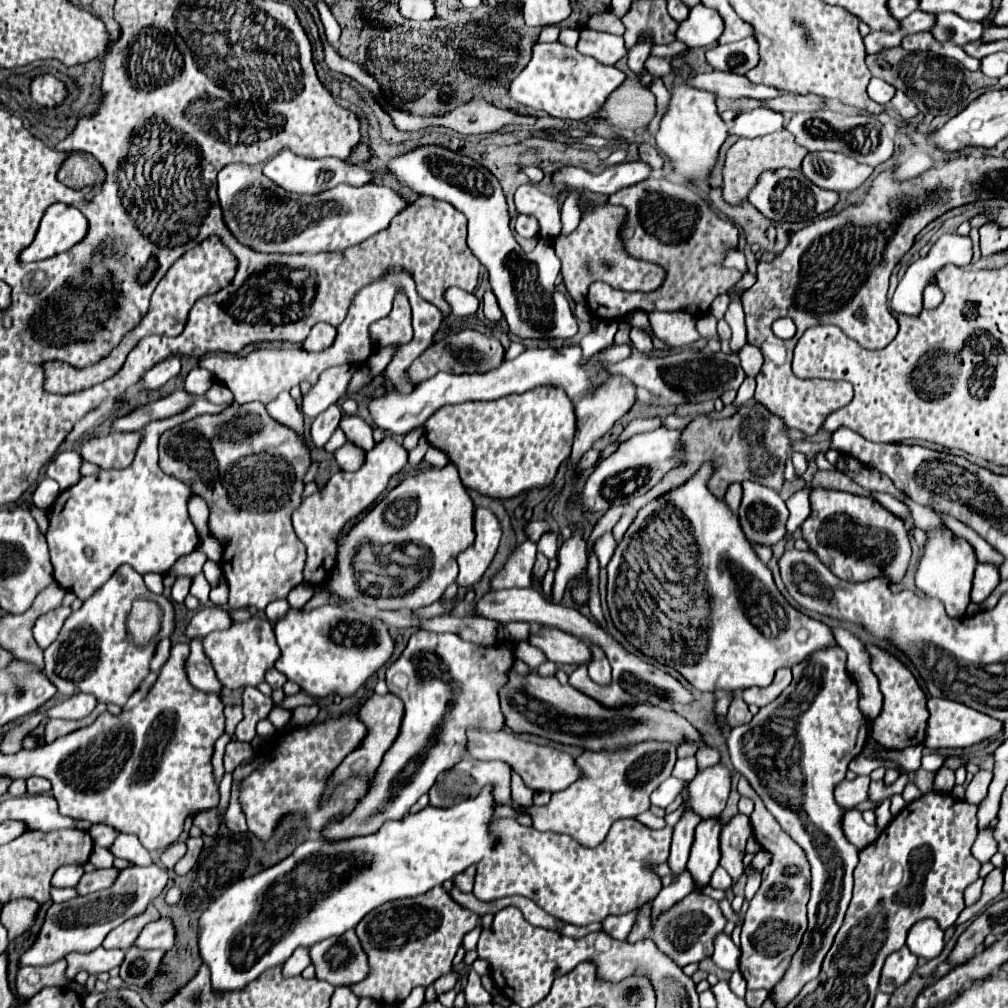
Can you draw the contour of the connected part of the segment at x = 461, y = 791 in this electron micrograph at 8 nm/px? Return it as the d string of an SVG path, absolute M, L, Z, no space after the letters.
M460 760L456 766L450 770L442 772L432 790L428 790L430 796L430 806L434 808L450 808L462 800L474 798L482 786L494 784L496 786L496 802L498 804L508 804L510 802L510 766L506 762L478 762L478 760Z

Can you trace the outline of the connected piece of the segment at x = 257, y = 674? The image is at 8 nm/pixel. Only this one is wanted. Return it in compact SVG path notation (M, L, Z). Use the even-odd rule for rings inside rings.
M252 616L244 622L234 622L228 630L212 632L202 640L204 654L208 656L218 680L226 688L244 688L258 686L264 682L264 674L280 658L280 648L276 644L272 624L262 616Z

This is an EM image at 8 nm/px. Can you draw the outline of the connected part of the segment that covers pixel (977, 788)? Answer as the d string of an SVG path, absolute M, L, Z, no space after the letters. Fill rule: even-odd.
M978 770L972 778L972 782L966 786L966 800L972 802L972 804L980 804L984 798L986 798L986 792L988 792L988 786L992 782L992 772L988 770Z

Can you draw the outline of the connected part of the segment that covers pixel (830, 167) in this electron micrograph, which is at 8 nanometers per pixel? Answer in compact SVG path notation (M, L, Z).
M810 152L802 160L802 174L810 182L814 182L816 186L820 186L824 190L832 190L832 192L850 192L850 190L856 190L872 172L874 172L872 166L860 164L854 158L848 158L846 154L840 154L840 152Z

